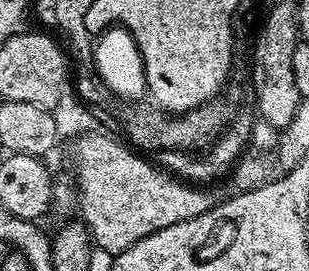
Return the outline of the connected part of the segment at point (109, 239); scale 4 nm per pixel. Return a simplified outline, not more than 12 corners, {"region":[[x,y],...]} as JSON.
{"region":[[98,133],[72,142],[80,218],[119,254],[216,205]]}

